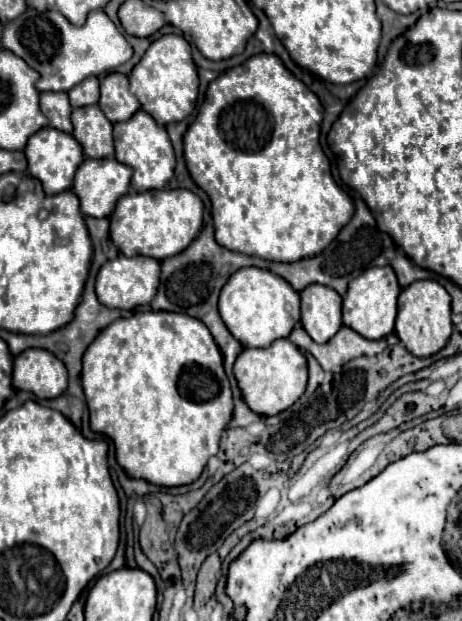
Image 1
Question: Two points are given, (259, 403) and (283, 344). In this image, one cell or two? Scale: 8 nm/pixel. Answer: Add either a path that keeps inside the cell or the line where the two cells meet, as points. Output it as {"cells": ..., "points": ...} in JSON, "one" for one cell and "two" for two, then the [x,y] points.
{"cells":"one","points":[[272,383]]}

